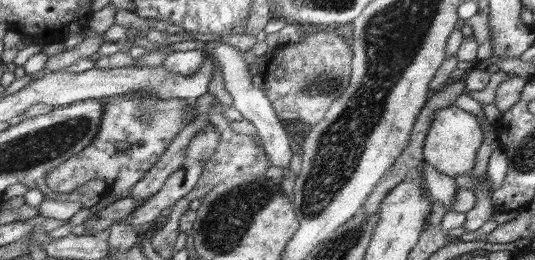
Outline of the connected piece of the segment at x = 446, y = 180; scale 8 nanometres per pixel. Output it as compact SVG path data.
M425 160L420 164L420 175L430 200L433 203L441 201L445 205L446 212L453 211L452 202L458 189L455 179L438 171Z

